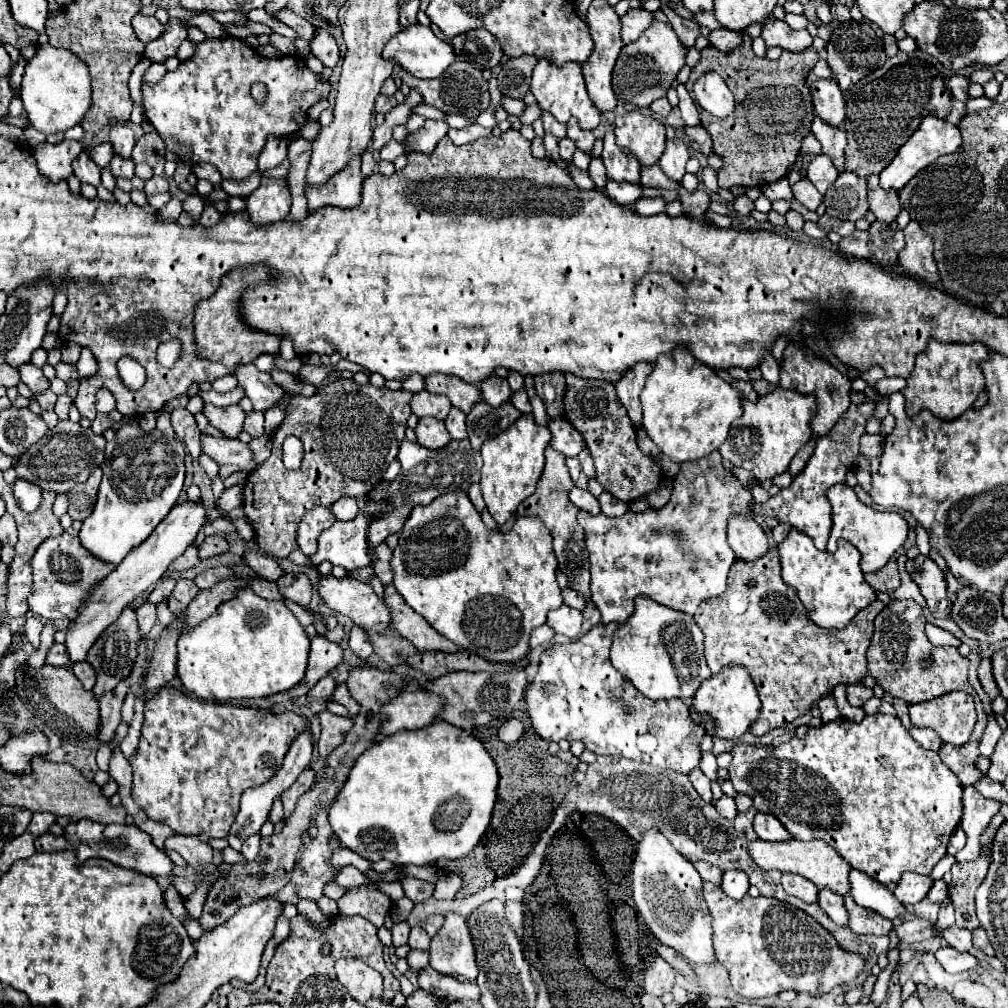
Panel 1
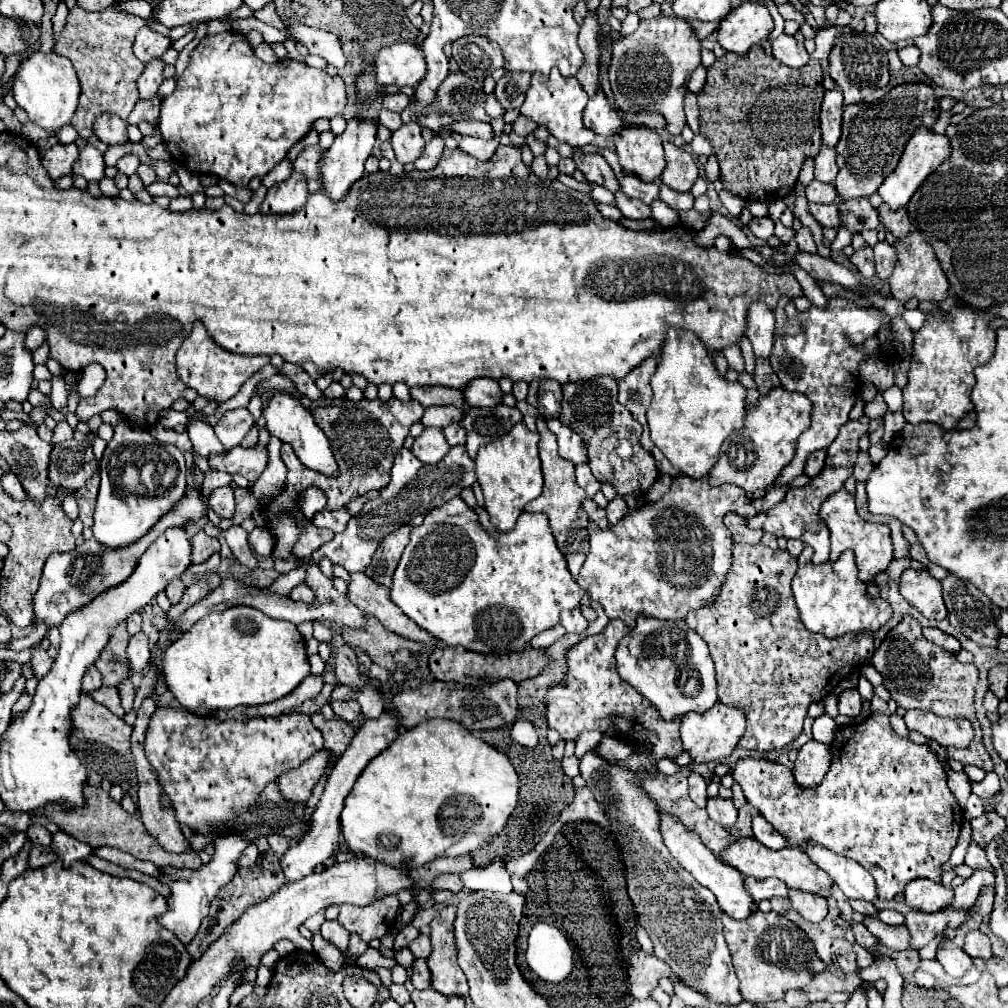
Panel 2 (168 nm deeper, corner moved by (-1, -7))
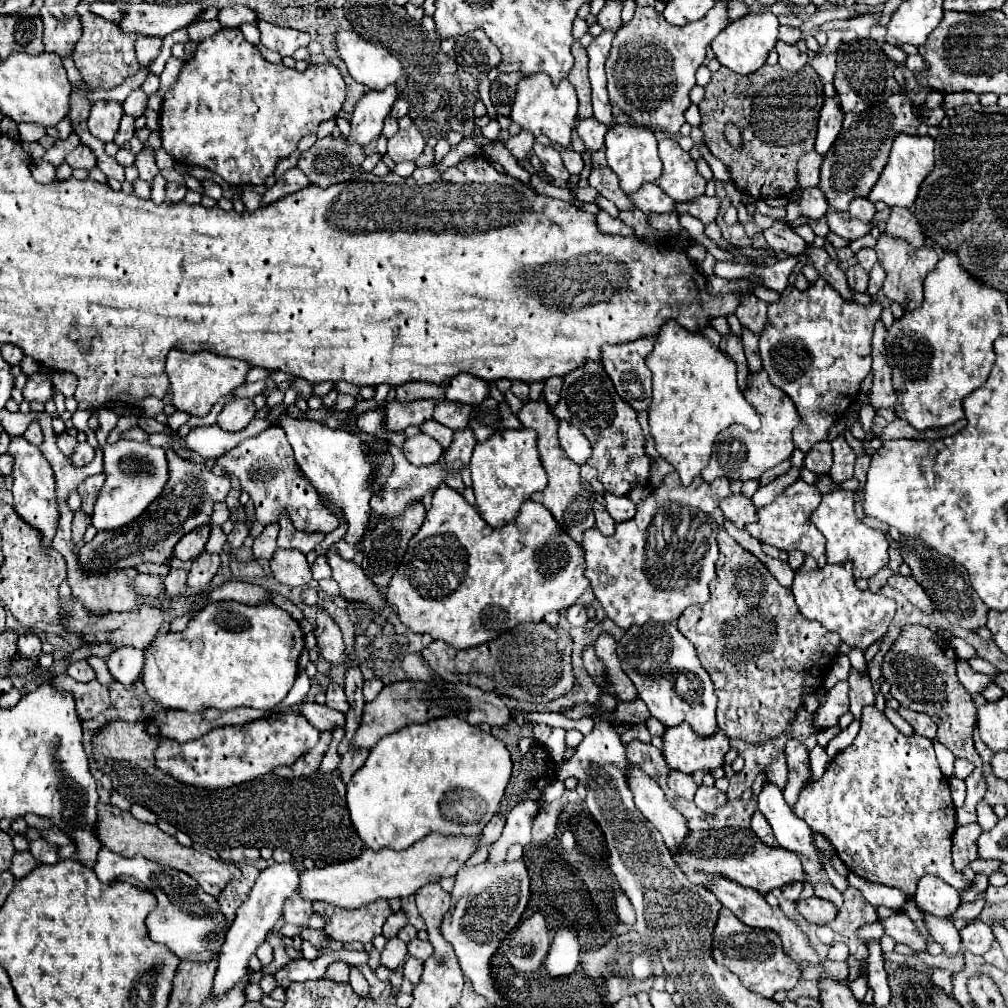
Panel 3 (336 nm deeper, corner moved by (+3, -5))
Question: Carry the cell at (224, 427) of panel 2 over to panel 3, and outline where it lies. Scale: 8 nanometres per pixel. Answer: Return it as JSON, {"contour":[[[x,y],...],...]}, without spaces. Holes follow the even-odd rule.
{"contour":[[[235,398],[225,404],[223,412],[217,418],[217,426],[227,432],[243,430],[255,416],[255,406],[249,398]]]}

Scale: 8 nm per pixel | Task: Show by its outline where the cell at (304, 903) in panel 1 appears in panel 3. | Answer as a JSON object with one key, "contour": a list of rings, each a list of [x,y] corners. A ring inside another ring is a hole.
{"contour":[[[333,962],[327,966],[327,972],[325,972],[325,978],[329,980],[335,980],[335,982],[349,982],[349,966],[347,962]]]}

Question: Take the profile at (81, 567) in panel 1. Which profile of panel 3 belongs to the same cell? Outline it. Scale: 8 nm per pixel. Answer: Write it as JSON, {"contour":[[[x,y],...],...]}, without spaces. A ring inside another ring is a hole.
{"contour":[[[167,448],[169,462],[169,482],[157,500],[149,506],[141,518],[123,526],[121,530],[97,532],[97,536],[83,544],[79,550],[79,566],[85,574],[107,574],[109,570],[137,568],[143,562],[163,564],[173,554],[173,546],[191,530],[209,524],[213,506],[225,502],[231,484],[225,476],[215,476],[205,464],[193,464],[179,458],[171,448]]]}

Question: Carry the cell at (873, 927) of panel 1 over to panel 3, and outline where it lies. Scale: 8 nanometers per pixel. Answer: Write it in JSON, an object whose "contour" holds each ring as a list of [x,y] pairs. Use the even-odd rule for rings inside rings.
{"contour":[[[907,914],[889,916],[889,918],[881,920],[881,924],[885,928],[885,934],[891,936],[895,942],[907,944],[915,952],[923,952],[925,950],[925,938],[919,934],[919,930],[915,928],[915,924],[911,922],[911,918]]]}

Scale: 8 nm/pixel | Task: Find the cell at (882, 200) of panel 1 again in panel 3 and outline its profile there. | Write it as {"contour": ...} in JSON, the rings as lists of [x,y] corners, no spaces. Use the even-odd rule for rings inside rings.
{"contour":[[[891,208],[885,234],[895,238],[905,238],[911,246],[923,246],[925,236],[915,220],[915,216],[907,208]]]}

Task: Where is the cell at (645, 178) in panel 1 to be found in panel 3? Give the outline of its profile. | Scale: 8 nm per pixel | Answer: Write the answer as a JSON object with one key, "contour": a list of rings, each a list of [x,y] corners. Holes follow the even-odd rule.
{"contour":[[[701,196],[701,198],[693,198],[693,202],[677,202],[677,210],[687,212],[687,214],[693,214],[697,216],[703,224],[709,224],[715,220],[717,216],[717,210],[719,210],[719,200],[713,196]]]}

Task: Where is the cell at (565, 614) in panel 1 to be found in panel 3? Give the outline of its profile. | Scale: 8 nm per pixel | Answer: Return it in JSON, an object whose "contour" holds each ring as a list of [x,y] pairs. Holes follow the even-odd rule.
{"contour":[[[575,604],[571,608],[565,610],[565,618],[569,620],[571,626],[583,626],[589,618],[587,618],[587,606],[581,606],[581,604]]]}

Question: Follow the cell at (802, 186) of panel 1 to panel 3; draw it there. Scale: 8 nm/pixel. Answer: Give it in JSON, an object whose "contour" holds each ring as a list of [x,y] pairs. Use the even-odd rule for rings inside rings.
{"contour":[[[827,210],[825,212],[827,224],[831,228],[831,232],[835,232],[837,236],[843,236],[847,240],[855,240],[861,238],[865,234],[869,234],[871,224],[869,222],[861,222],[849,216],[849,212],[841,212],[841,210]]]}

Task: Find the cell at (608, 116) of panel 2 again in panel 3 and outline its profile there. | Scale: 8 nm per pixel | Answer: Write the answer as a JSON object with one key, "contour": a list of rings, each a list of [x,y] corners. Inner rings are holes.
{"contour":[[[583,118],[577,126],[577,134],[585,142],[587,150],[599,150],[603,148],[603,138],[607,134],[607,124],[599,122],[597,118]]]}

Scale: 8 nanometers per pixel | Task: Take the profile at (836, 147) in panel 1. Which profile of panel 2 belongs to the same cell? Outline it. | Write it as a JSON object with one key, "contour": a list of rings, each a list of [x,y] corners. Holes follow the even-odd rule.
{"contour":[[[821,146],[817,158],[815,158],[815,180],[833,184],[837,176],[837,164],[835,164],[835,150],[829,146]]]}

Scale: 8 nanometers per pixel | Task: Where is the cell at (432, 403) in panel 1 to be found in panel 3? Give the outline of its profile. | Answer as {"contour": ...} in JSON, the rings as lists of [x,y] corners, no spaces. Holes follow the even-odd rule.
{"contour":[[[443,400],[443,402],[439,402],[435,406],[433,420],[437,420],[443,426],[449,426],[453,430],[459,430],[459,428],[463,430],[467,426],[469,412],[471,412],[471,406],[469,404],[457,404],[457,402]]]}

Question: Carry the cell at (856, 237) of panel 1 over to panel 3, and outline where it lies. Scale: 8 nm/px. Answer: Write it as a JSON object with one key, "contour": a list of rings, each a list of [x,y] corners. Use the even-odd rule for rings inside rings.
{"contour":[[[855,264],[851,268],[847,268],[845,272],[847,280],[849,280],[849,286],[857,292],[865,292],[867,290],[867,282],[869,282],[869,274],[861,268],[861,264]]]}

